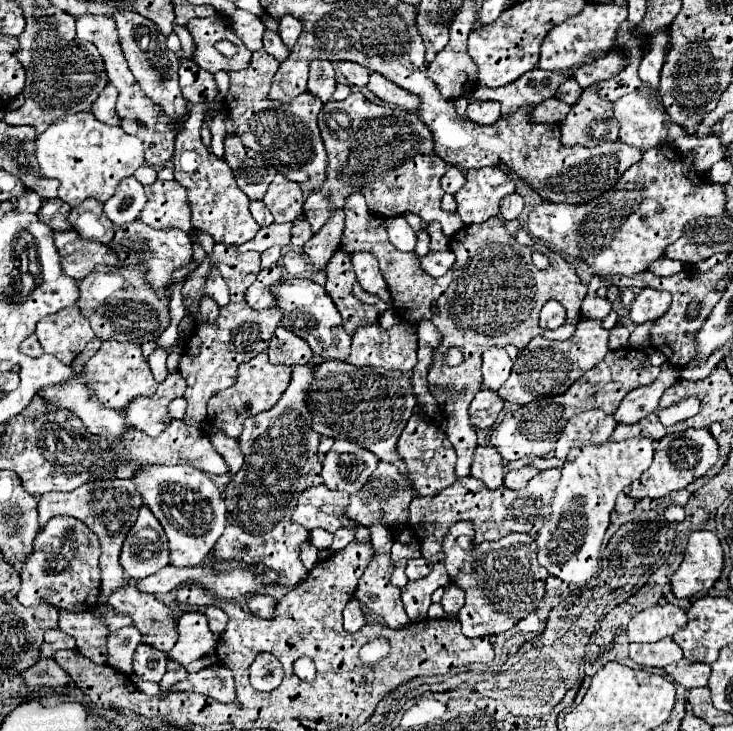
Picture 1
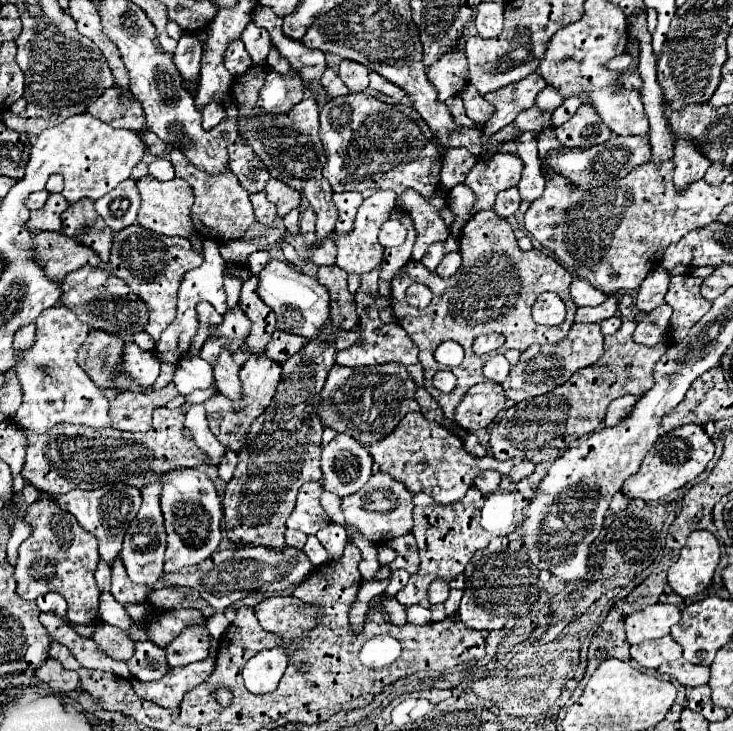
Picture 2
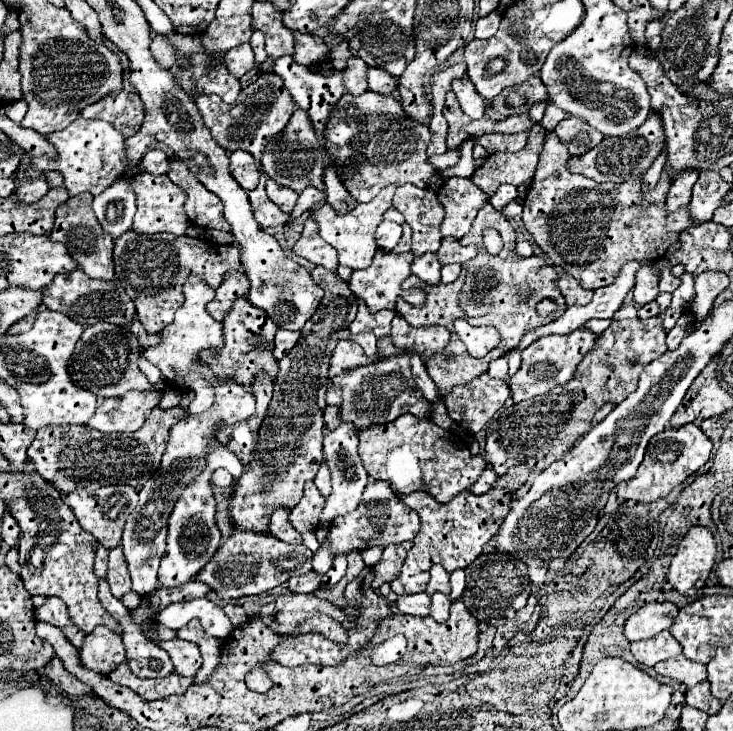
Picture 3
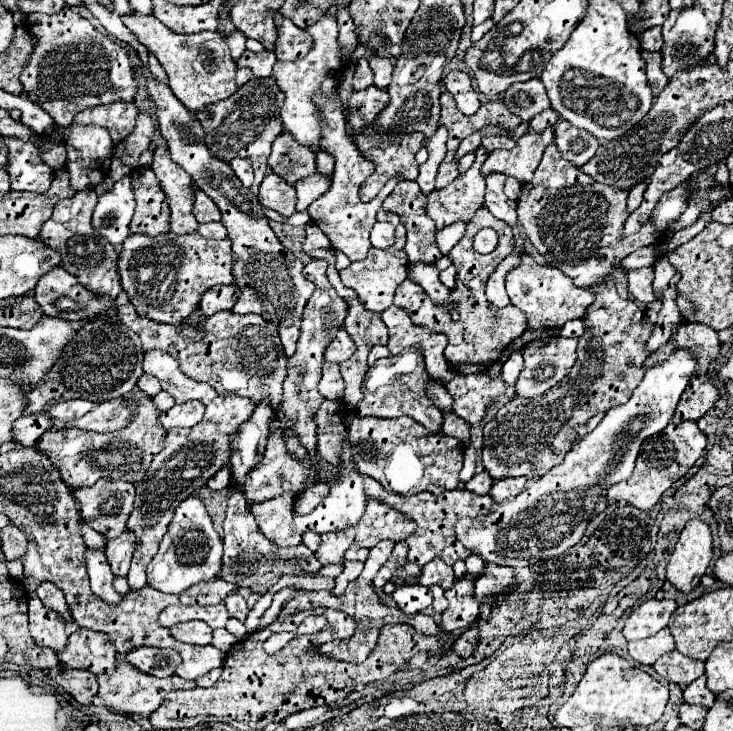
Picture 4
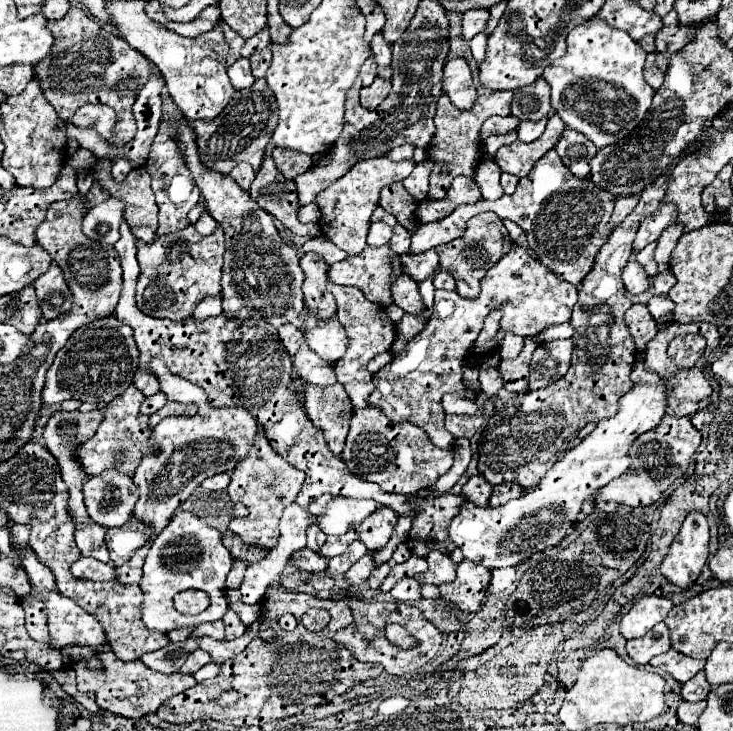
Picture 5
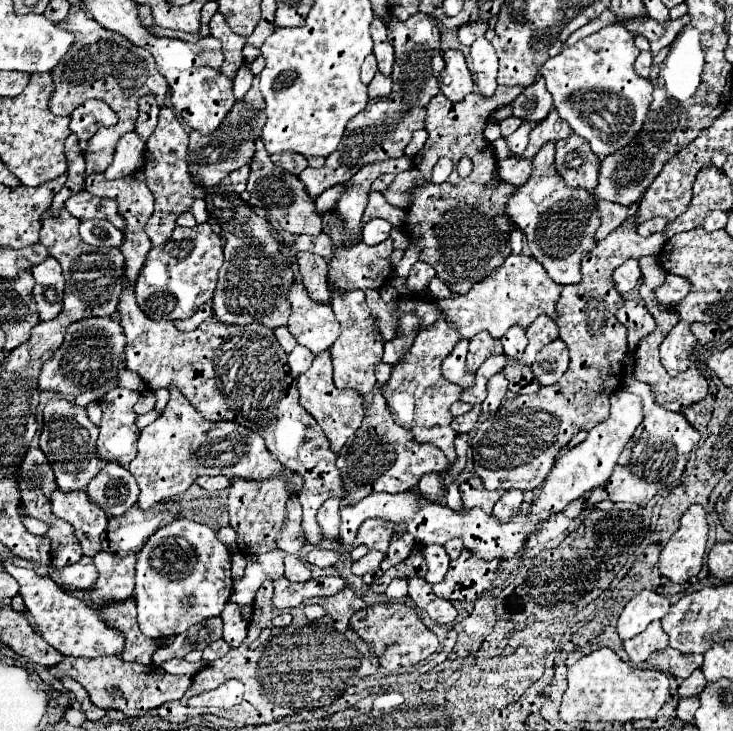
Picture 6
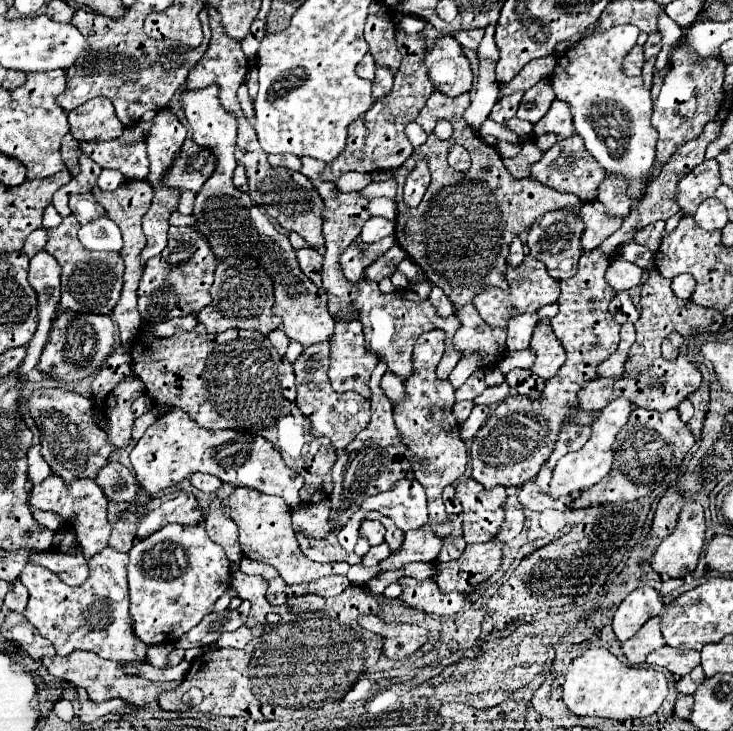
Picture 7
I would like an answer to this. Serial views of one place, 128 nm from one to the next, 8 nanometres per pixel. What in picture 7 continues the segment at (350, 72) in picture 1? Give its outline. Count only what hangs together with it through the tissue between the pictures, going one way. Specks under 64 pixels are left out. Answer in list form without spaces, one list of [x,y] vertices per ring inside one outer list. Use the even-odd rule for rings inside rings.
[[[366,54],[366,56],[362,58],[362,62],[358,64],[356,72],[358,72],[358,76],[360,76],[360,78],[366,78],[366,80],[374,80],[374,72],[376,72],[376,62],[374,62],[372,54]]]

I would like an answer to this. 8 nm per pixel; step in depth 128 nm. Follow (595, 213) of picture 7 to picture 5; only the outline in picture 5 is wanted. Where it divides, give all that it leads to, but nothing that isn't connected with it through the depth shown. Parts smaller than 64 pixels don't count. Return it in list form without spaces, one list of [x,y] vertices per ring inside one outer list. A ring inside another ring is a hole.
[[[620,196],[620,198],[616,198],[614,212],[612,212],[612,218],[610,218],[608,226],[610,226],[610,228],[616,228],[616,226],[618,226],[634,208],[636,208],[636,204],[638,204],[638,196],[632,196],[632,198]]]

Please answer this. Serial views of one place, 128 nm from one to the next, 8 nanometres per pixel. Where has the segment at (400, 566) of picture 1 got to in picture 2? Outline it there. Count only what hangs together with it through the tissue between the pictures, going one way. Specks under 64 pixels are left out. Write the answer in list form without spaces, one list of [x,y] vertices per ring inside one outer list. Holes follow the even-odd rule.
[[[398,570],[398,572],[394,572],[394,574],[392,574],[392,582],[390,582],[388,588],[386,588],[386,596],[388,596],[388,598],[390,598],[390,596],[394,598],[394,596],[406,586],[408,576],[410,576],[410,574],[408,574],[406,570]]]

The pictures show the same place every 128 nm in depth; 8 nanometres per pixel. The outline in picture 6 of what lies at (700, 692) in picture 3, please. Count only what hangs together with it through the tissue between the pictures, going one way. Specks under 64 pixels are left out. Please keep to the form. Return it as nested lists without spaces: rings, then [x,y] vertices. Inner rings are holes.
[[[694,670],[694,672],[692,672],[692,674],[678,686],[678,694],[680,694],[682,698],[698,696],[698,694],[704,690],[706,684],[708,684],[708,682],[706,682],[702,670]]]

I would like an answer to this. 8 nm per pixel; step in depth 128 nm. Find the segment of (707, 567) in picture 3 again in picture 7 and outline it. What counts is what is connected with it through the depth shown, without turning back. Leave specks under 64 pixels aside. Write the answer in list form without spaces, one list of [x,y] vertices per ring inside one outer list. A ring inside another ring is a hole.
[[[688,502],[686,508],[680,512],[678,524],[674,528],[674,532],[670,536],[666,536],[660,546],[656,548],[654,556],[652,556],[652,570],[658,574],[666,574],[670,578],[684,578],[688,572],[694,572],[700,552],[702,552],[702,544],[704,544],[704,510],[698,502]]]

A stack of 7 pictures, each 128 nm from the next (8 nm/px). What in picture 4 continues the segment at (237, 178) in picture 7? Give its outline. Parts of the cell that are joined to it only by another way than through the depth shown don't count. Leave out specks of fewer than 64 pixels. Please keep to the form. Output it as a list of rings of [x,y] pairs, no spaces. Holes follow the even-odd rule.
[[[236,158],[236,160],[230,162],[230,168],[234,170],[234,174],[238,176],[238,180],[240,180],[246,188],[252,186],[252,182],[254,182],[254,174],[252,174],[252,166],[250,166],[246,160]]]

